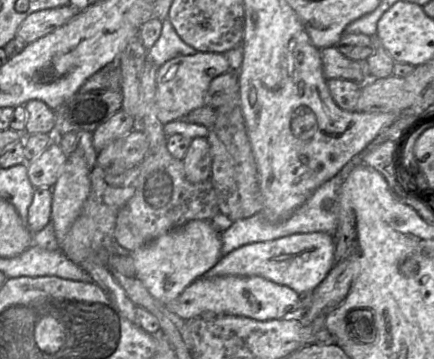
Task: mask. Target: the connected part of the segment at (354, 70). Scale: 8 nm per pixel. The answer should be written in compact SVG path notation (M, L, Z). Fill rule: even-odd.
M336 47L320 49L323 74L327 80L344 79L364 84L363 76L358 61L345 57Z

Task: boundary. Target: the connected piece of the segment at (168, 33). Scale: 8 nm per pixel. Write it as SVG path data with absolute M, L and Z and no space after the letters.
M163 20L161 35L154 46L147 51L147 59L157 67L161 67L169 60L196 53L198 52L194 48L179 37L170 21Z

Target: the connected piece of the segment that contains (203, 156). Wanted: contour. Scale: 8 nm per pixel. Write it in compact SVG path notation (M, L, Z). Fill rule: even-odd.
M196 137L182 159L185 176L191 183L201 183L210 179L212 156L207 138Z

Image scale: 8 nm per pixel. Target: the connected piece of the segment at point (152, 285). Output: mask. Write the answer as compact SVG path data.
M191 220L131 251L130 256L134 261L136 277L153 297L167 304L219 262L223 257L221 248L221 233L210 221Z

